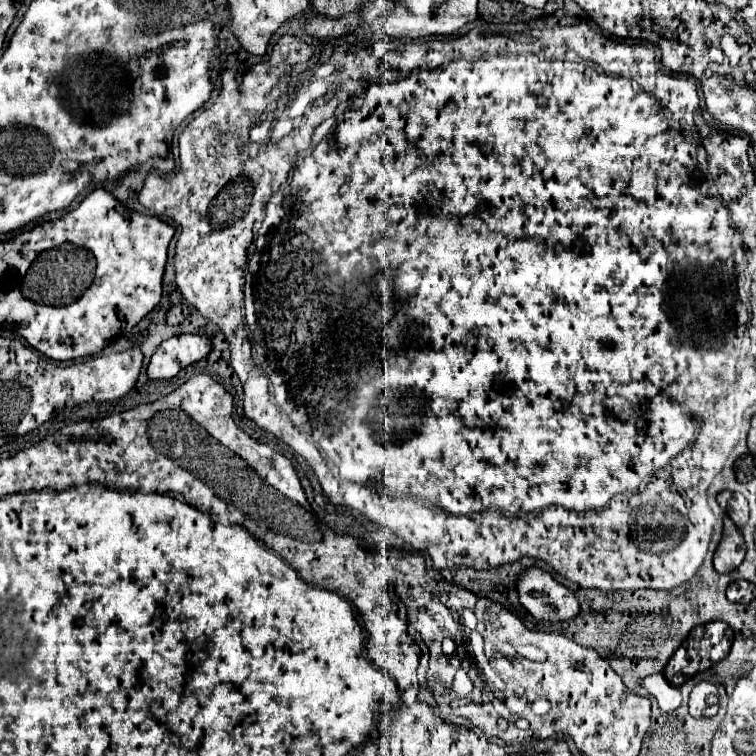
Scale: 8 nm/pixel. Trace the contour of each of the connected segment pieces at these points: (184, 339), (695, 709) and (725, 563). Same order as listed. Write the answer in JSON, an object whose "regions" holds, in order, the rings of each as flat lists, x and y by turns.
{"regions":[[[180,334,170,340,164,340,152,354,152,360,148,364,148,376,152,380,174,378,182,368,190,366,192,362,198,362,210,350,210,338,198,334]],[[702,680,694,686,692,694,690,694,690,714,700,718,704,716,704,712,710,708,710,706,716,706,718,704,718,692,716,692,716,686]],[[724,516,724,534,714,552,714,568,722,574,732,572,734,568,738,568,744,554,746,554,746,546,738,526,728,516]]]}

